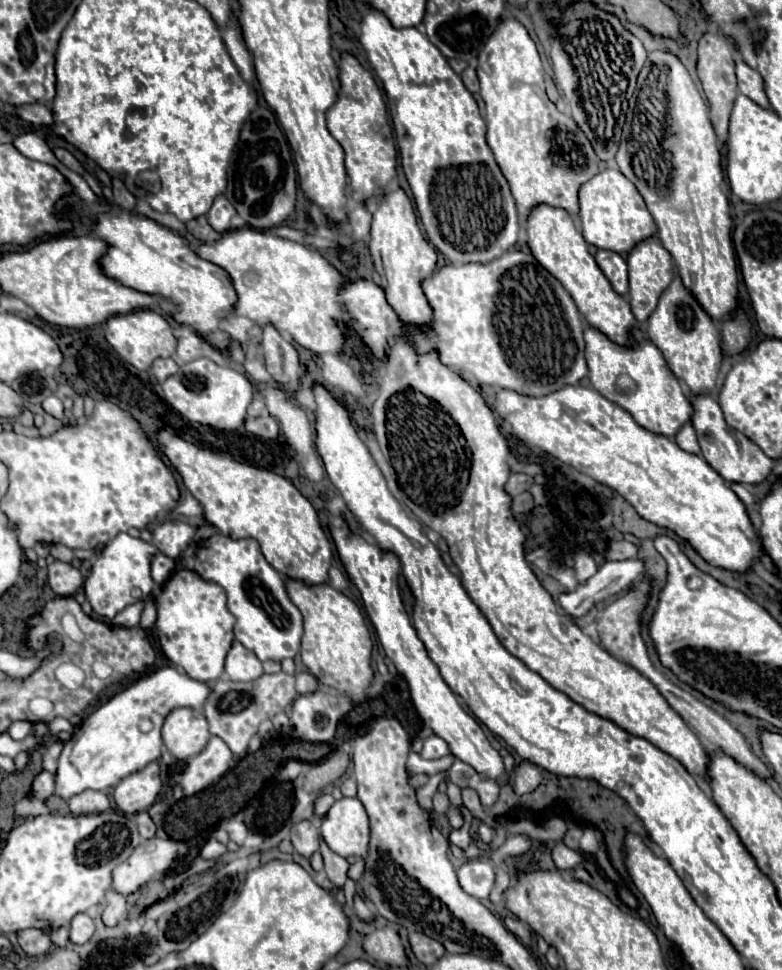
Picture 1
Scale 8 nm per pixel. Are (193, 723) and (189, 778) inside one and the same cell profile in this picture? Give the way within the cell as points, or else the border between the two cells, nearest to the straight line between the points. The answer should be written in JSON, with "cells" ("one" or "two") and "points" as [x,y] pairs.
{"cells":"two","points":[[187,761],[189,760],[189,758],[195,757],[198,753],[201,753],[205,749],[205,746],[208,744],[208,741],[211,739],[212,735]]}

